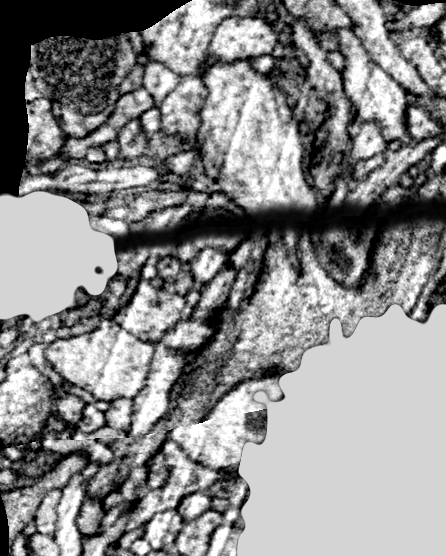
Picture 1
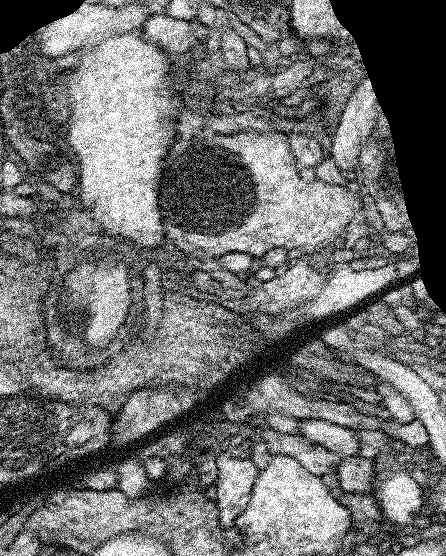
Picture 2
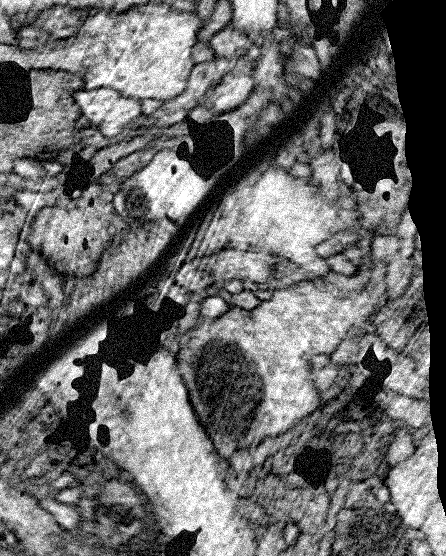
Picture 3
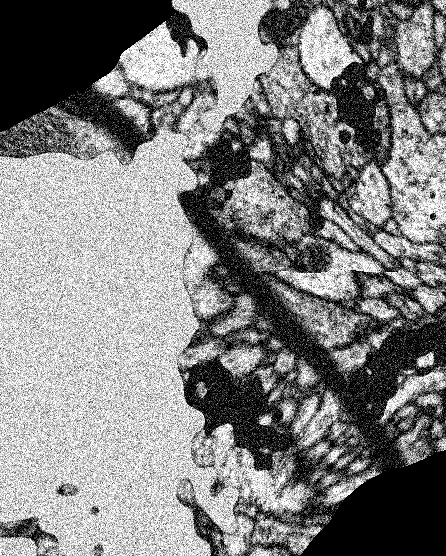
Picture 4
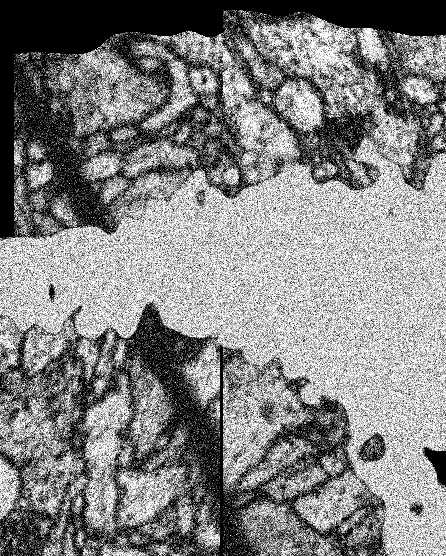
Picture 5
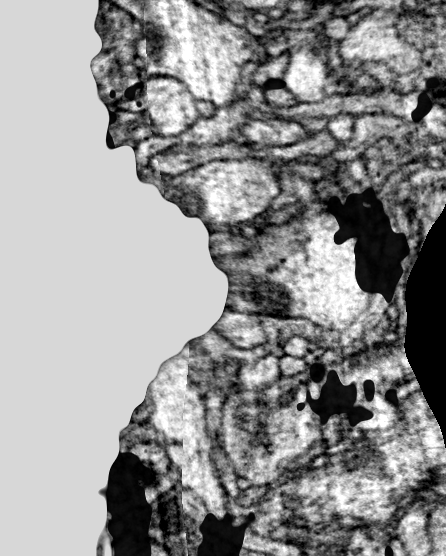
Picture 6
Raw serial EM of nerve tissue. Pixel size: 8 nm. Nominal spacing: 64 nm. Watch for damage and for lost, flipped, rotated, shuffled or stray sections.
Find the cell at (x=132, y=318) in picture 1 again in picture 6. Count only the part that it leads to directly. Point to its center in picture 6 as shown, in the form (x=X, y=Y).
(x=245, y=330)

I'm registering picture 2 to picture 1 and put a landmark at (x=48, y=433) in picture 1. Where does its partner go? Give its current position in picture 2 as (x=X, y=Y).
(x=427, y=309)

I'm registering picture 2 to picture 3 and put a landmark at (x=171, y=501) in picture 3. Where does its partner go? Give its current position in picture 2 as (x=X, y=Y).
(x=96, y=152)

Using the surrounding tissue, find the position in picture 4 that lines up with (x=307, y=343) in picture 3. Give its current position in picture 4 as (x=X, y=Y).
(x=225, y=475)

